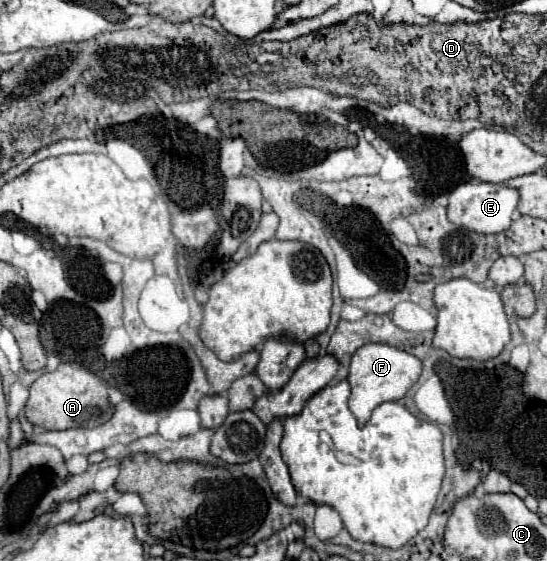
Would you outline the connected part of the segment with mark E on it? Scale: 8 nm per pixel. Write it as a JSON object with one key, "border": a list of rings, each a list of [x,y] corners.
{"border":[[[470,180],[460,184],[450,192],[450,204],[448,204],[448,218],[450,222],[470,228],[478,234],[500,234],[510,228],[512,214],[518,206],[520,192],[516,188],[510,188],[506,184],[490,184],[482,180]]]}

